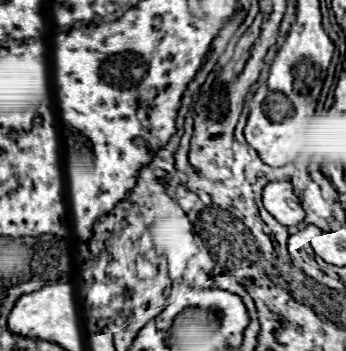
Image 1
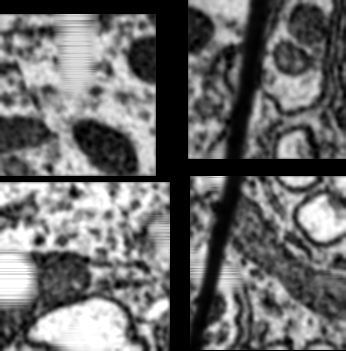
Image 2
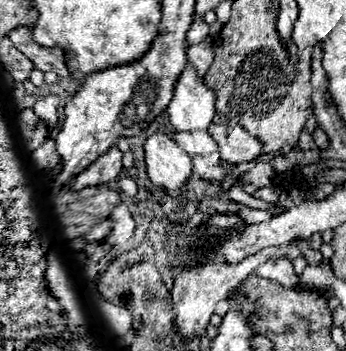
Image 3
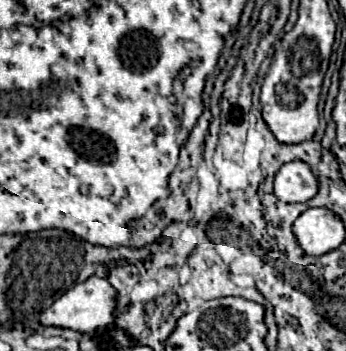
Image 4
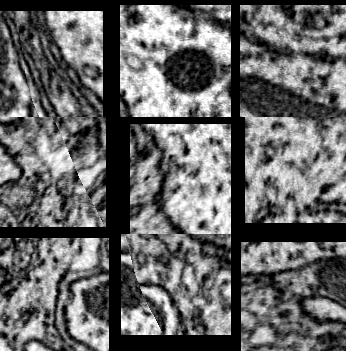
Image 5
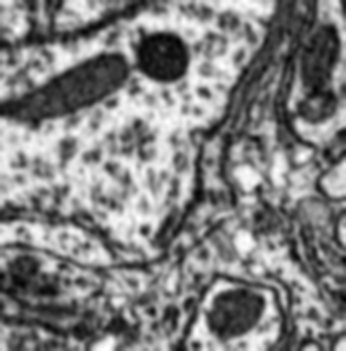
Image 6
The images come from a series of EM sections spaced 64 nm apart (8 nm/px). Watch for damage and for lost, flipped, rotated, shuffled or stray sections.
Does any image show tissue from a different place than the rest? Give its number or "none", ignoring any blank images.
3

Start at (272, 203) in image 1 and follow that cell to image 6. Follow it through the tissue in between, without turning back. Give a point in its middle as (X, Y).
(344, 181)

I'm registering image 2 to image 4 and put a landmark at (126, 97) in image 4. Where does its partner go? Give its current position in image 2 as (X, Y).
(142, 102)

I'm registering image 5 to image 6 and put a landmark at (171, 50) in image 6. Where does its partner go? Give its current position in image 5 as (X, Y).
(178, 61)

